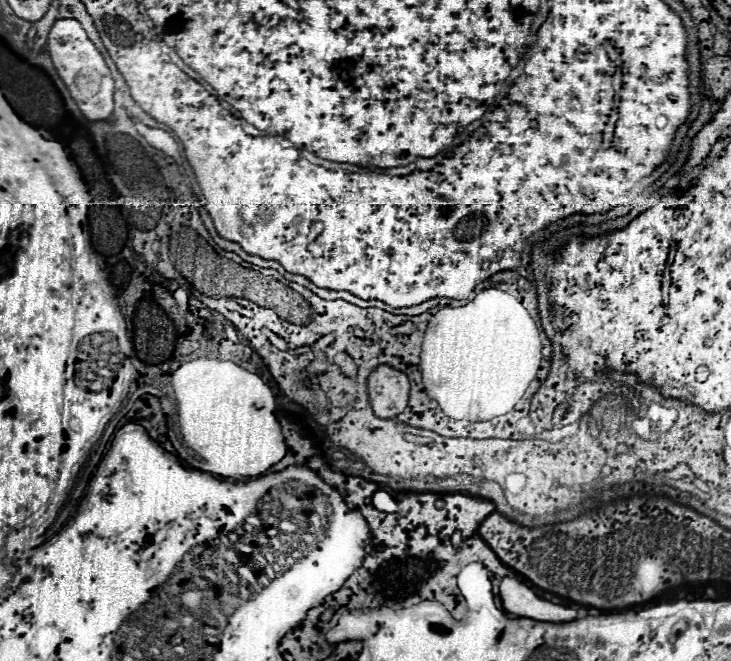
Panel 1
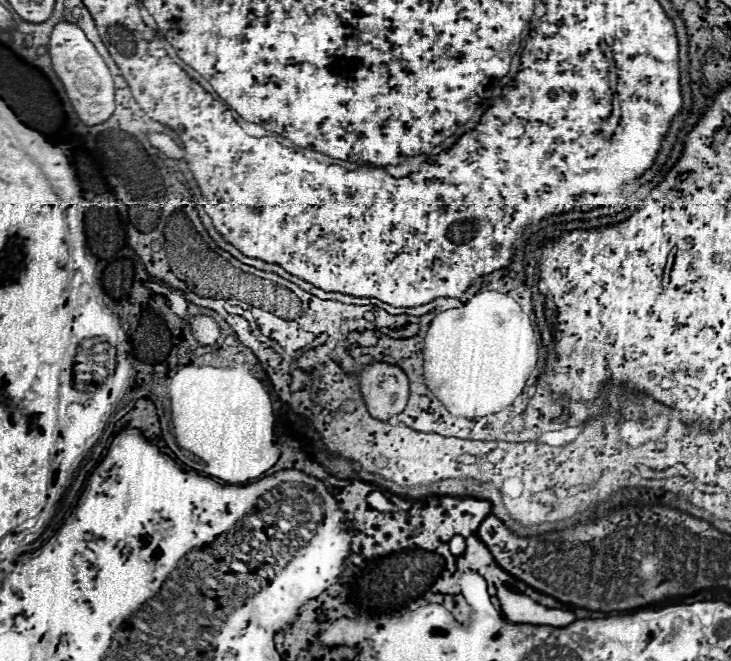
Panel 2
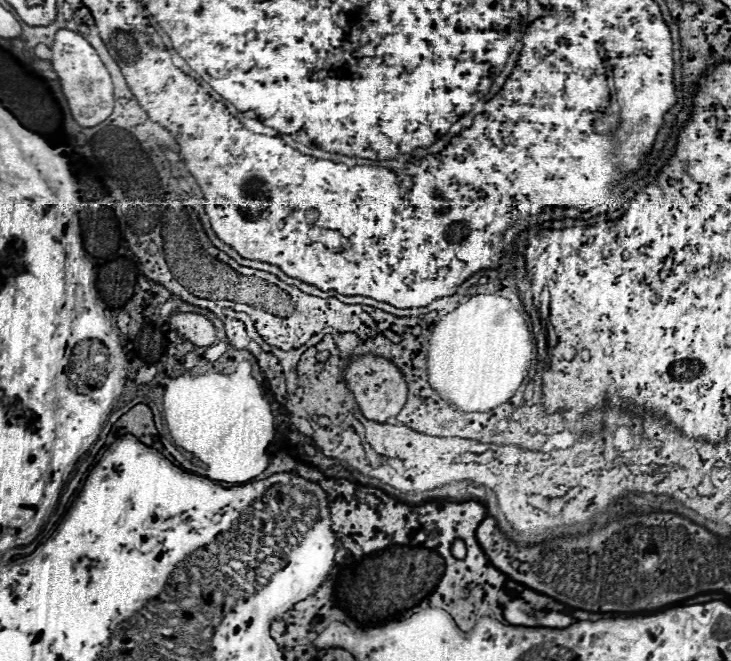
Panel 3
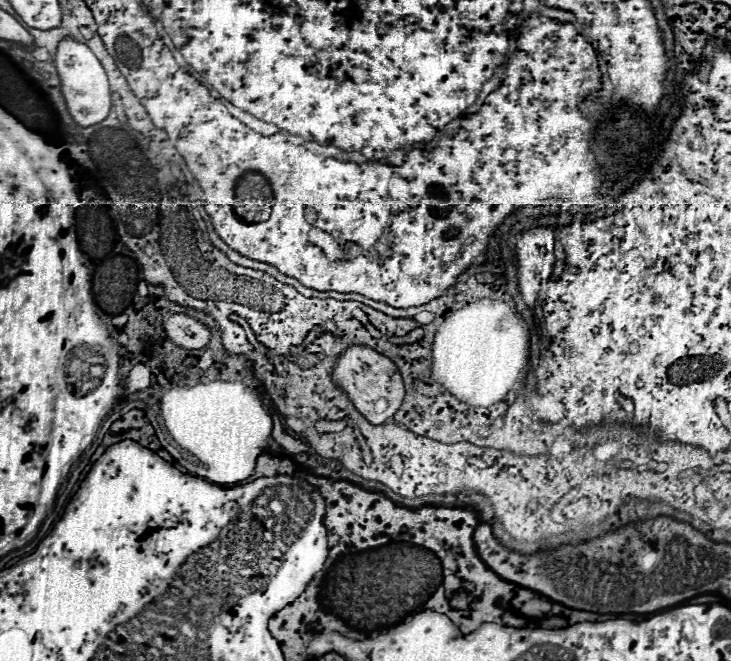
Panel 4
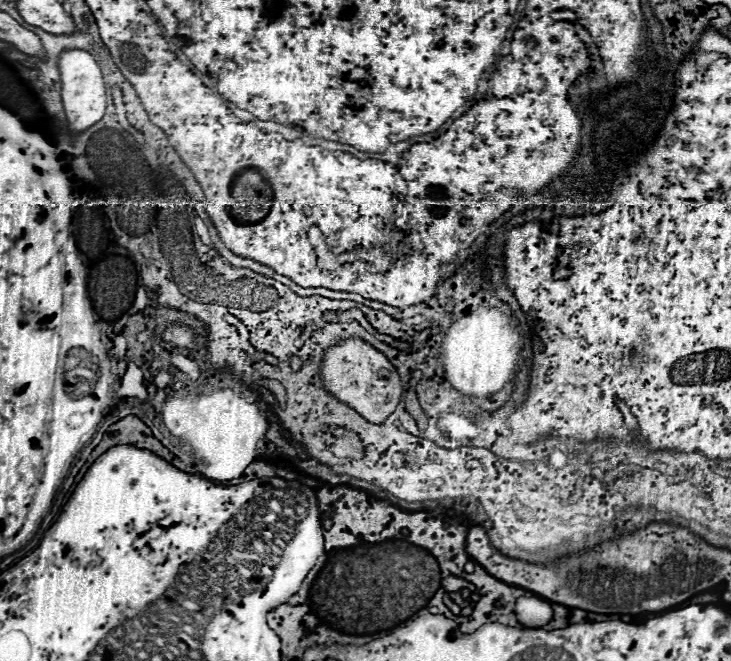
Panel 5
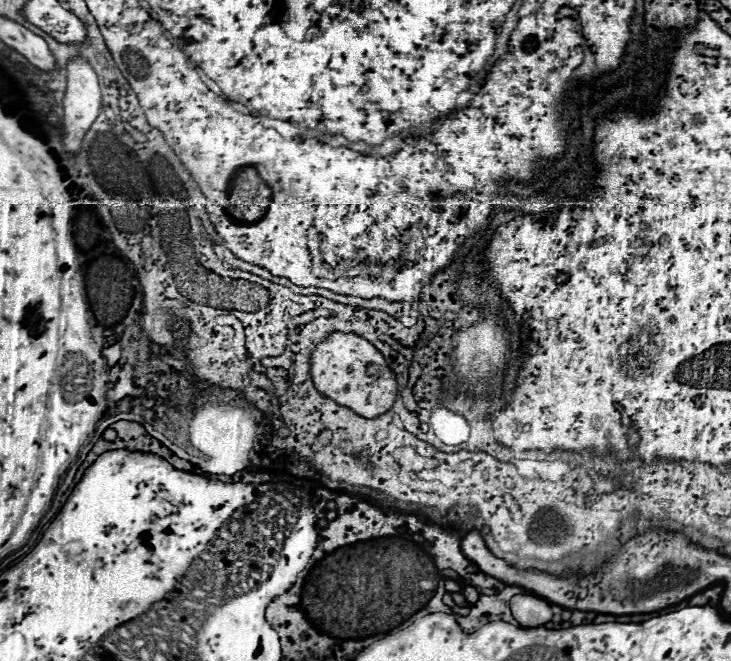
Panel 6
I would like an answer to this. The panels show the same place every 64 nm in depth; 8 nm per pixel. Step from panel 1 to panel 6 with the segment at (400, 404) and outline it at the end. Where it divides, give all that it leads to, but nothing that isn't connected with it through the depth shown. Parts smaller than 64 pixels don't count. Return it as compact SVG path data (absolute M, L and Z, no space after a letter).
M330 334L312 352L310 370L316 388L326 398L332 398L340 406L352 408L364 418L378 418L386 414L394 406L394 400L398 396L396 374L388 368L384 356L366 338L360 338L358 334Z

